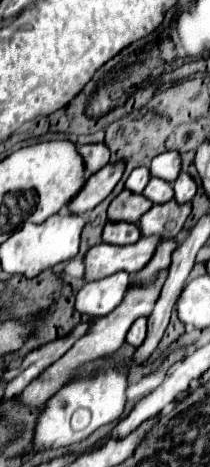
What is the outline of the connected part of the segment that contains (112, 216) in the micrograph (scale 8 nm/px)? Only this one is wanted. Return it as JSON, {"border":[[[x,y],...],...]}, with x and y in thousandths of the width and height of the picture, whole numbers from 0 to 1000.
{"border":[[[590,405],[514,443],[514,469],[524,473],[619,473],[657,478],[667,465],[724,443],[733,435],[705,430],[686,418],[629,413]]]}

